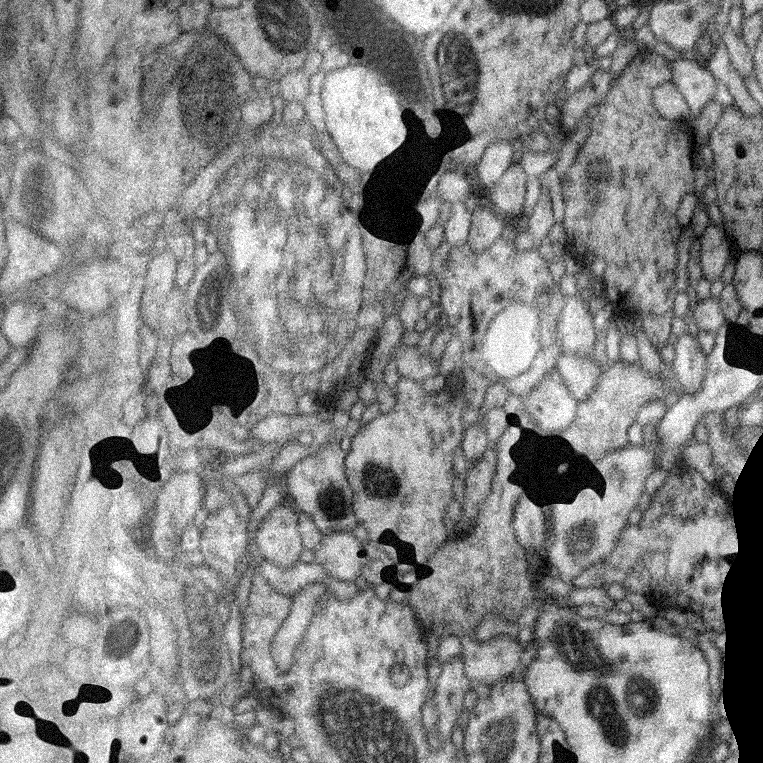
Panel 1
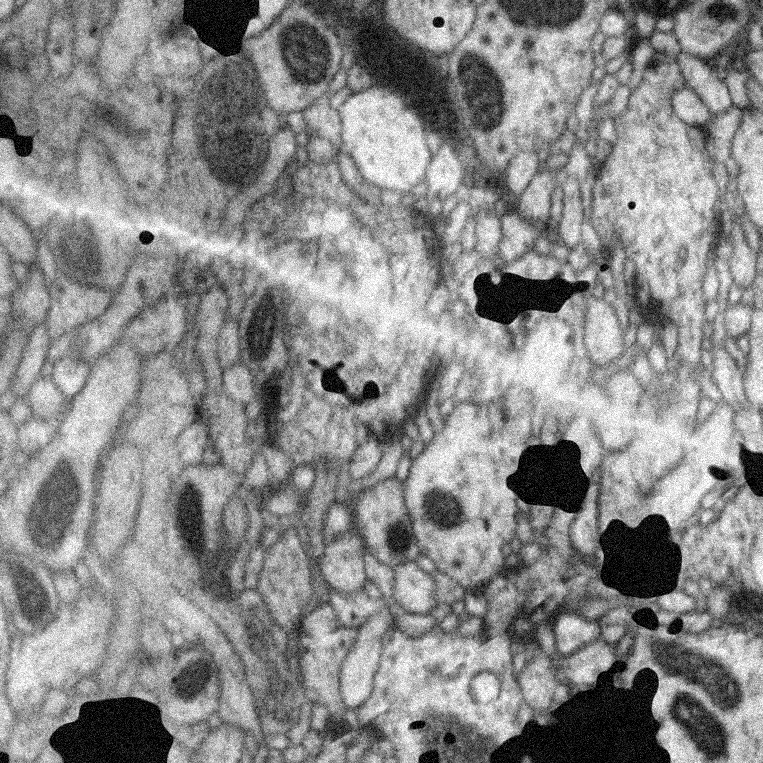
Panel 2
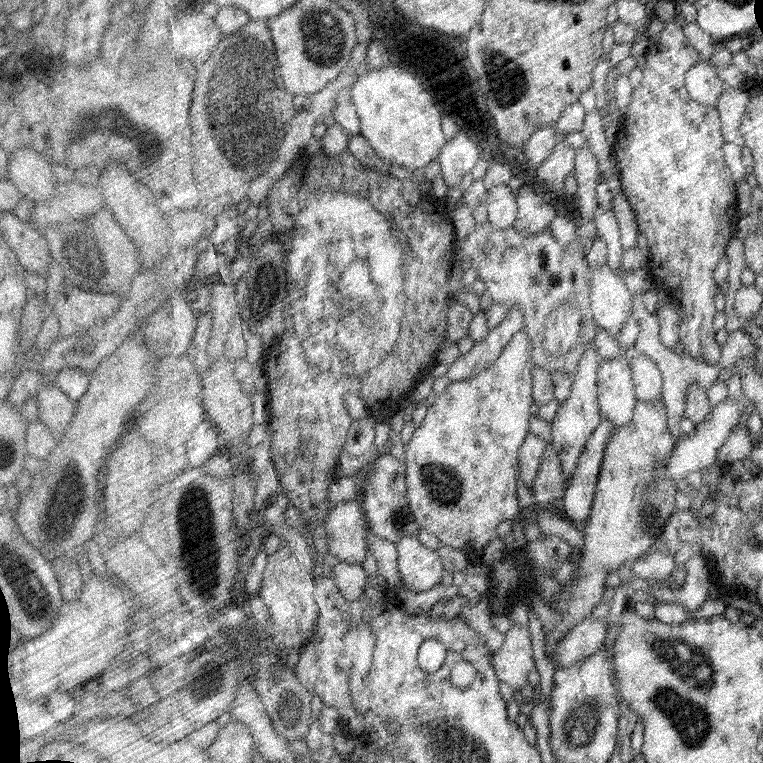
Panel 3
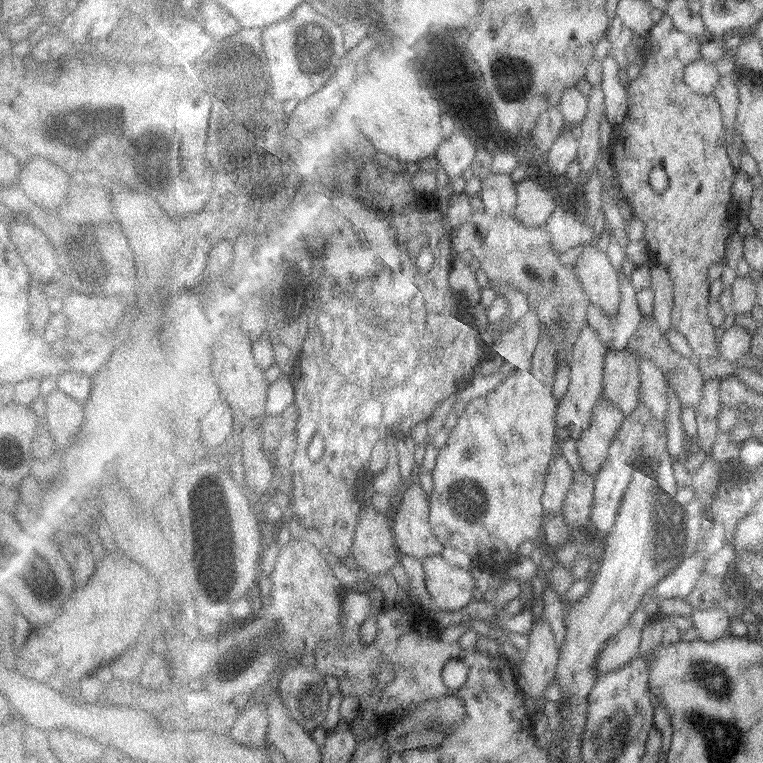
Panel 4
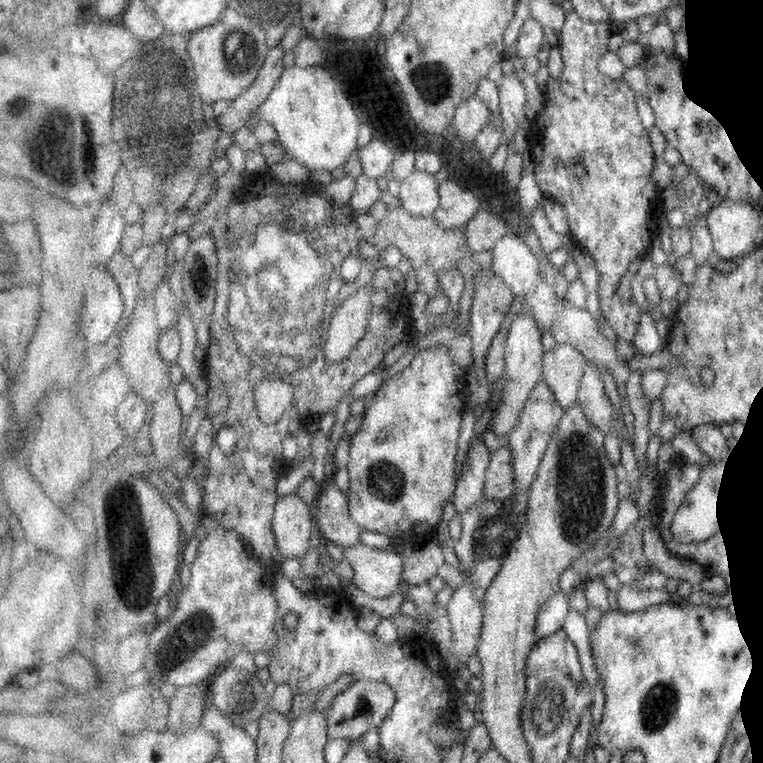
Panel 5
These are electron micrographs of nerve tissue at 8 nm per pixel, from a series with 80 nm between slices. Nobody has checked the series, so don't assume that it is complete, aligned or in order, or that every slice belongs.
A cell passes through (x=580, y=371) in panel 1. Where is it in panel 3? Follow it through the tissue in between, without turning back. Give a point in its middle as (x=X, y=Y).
(x=649, y=381)

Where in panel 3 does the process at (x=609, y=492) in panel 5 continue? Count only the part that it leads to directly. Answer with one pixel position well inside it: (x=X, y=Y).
(x=634, y=499)

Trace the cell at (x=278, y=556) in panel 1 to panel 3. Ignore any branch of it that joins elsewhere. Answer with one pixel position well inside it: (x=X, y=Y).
(x=347, y=528)

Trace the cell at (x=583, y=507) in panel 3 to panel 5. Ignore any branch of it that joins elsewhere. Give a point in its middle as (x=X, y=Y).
(x=530, y=441)

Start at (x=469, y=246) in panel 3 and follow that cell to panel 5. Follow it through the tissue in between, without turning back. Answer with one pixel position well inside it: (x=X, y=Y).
(x=422, y=240)

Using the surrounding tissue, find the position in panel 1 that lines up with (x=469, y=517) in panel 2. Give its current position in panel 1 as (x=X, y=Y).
(x=411, y=490)

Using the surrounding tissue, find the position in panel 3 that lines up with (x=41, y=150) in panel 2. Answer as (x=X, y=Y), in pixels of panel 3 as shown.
(x=64, y=161)

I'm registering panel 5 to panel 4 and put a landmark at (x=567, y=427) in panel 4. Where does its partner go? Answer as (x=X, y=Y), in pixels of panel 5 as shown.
(x=476, y=405)

